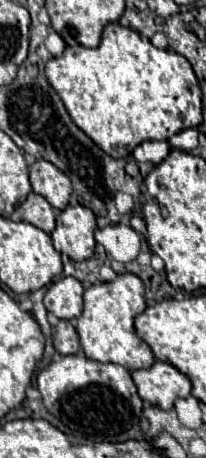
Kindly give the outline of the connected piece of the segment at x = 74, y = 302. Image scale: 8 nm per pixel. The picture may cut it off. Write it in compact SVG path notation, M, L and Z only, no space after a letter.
M61 278L49 286L43 302L57 318L77 318L83 310L83 286L77 278Z

